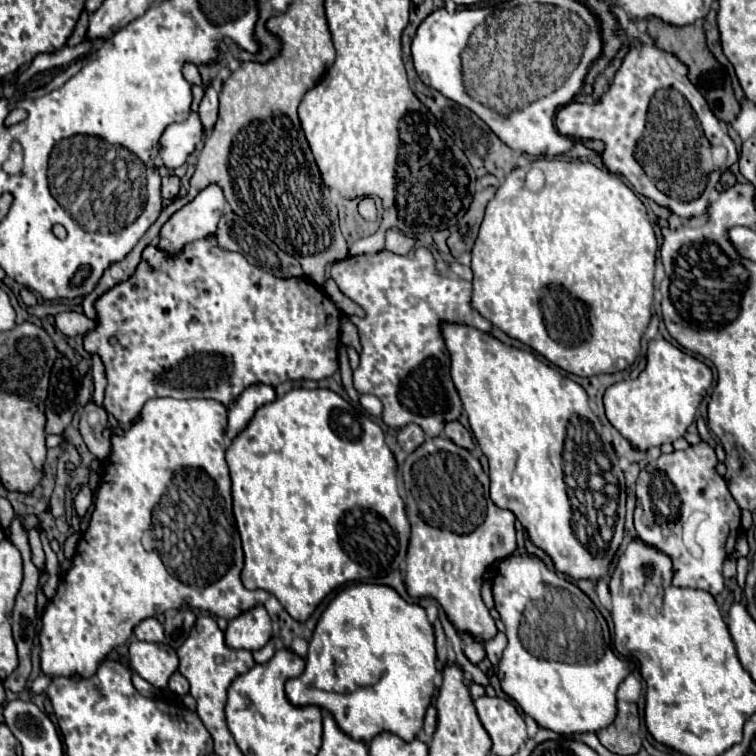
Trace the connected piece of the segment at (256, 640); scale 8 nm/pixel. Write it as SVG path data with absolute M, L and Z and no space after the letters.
M257 605L253 609L249 609L247 613L231 619L229 627L225 631L225 643L229 643L229 647L233 647L233 649L257 651L271 637L273 637L271 619L263 605Z

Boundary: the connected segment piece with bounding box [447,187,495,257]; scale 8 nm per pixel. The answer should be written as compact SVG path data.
M485 187L481 193L477 193L471 201L469 211L463 215L463 219L455 225L451 237L447 239L449 249L453 253L453 257L459 257L463 251L471 251L475 239L477 239L477 231L479 225L483 221L483 213L485 213L485 205L487 201L495 195L495 187Z

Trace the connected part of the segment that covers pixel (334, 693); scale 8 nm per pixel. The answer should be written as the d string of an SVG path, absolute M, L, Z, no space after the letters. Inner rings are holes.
M357 583L339 591L319 617L309 641L305 671L301 677L285 683L285 695L289 703L297 707L315 705L327 709L339 729L355 741L369 743L383 731L389 731L403 741L413 741L423 727L425 711L435 693L435 661L435 635L425 609L403 601L391 587Z

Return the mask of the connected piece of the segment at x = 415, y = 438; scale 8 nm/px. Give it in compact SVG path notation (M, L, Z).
M407 425L399 431L397 441L405 453L413 453L425 441L425 433L417 425Z

